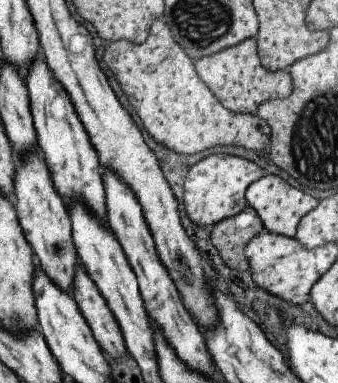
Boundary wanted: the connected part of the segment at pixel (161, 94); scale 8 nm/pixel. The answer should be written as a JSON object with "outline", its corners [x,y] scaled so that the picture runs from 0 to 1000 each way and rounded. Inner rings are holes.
{"outline":[[[479,47],[450,57],[438,94],[411,117],[376,104],[322,107],[299,146],[314,178],[337,193],[379,272],[414,308],[426,339],[464,371],[530,405],[580,402],[645,376],[713,381],[734,394],[775,394],[796,381],[796,329],[763,298],[710,298],[663,282],[615,227],[586,204],[565,159],[509,104]]]}

